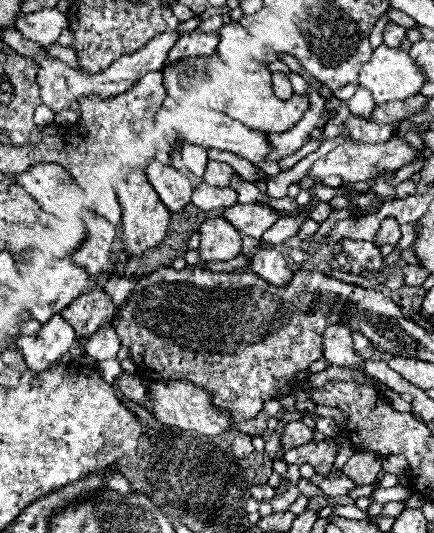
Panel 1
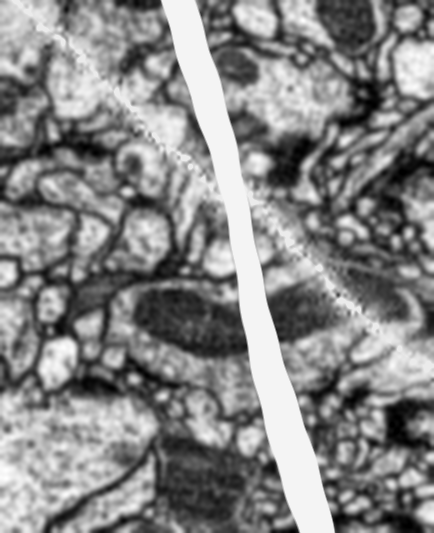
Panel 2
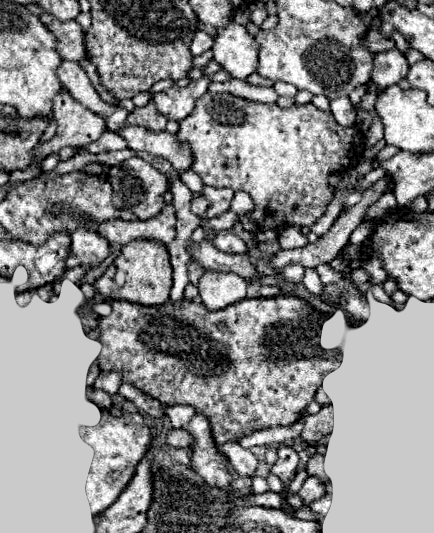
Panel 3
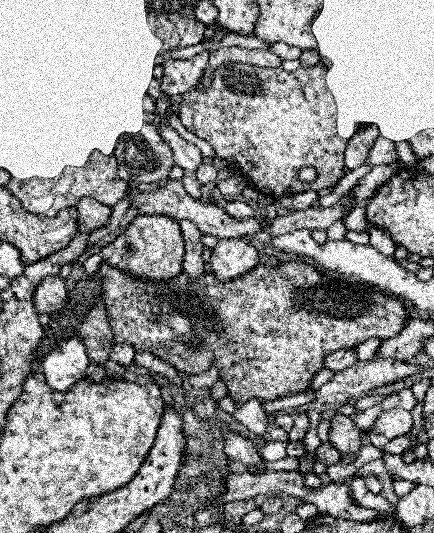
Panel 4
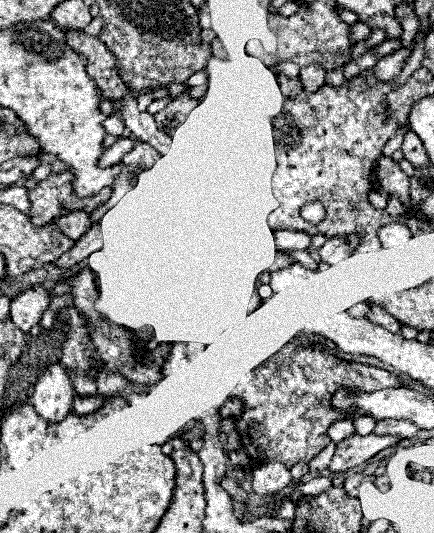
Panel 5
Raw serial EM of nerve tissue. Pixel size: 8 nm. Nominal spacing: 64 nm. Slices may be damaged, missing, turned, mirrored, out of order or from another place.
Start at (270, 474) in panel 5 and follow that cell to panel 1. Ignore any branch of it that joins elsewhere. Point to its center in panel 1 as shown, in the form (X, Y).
(242, 447)

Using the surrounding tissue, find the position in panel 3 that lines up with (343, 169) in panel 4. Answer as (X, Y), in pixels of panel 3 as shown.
(334, 207)

